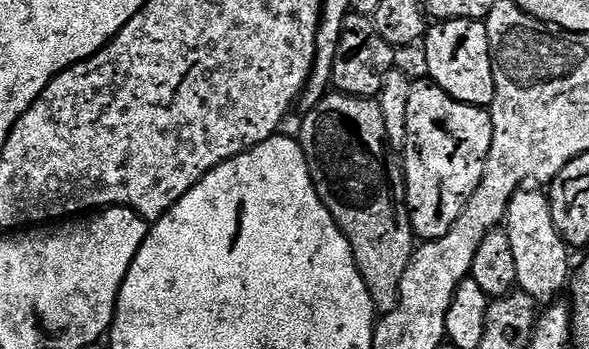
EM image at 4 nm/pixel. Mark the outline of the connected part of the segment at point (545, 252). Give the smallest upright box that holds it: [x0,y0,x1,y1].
[503,189,570,305]

